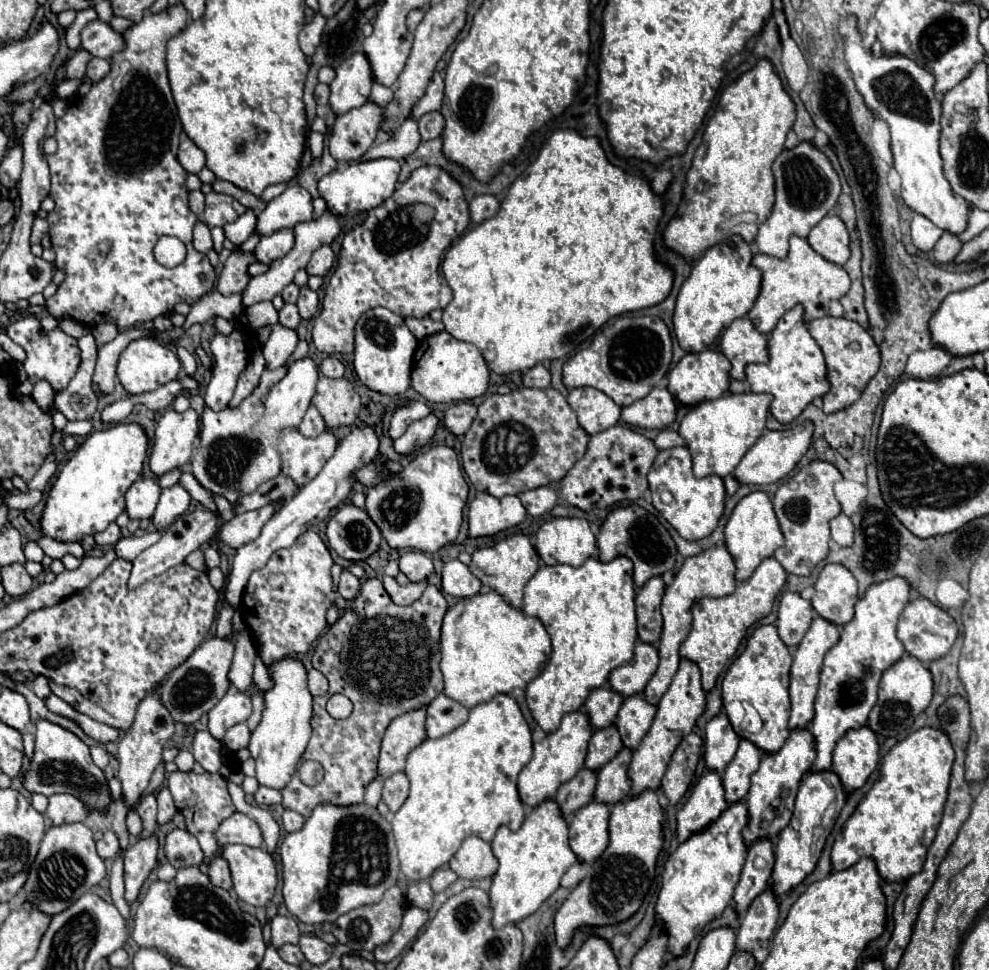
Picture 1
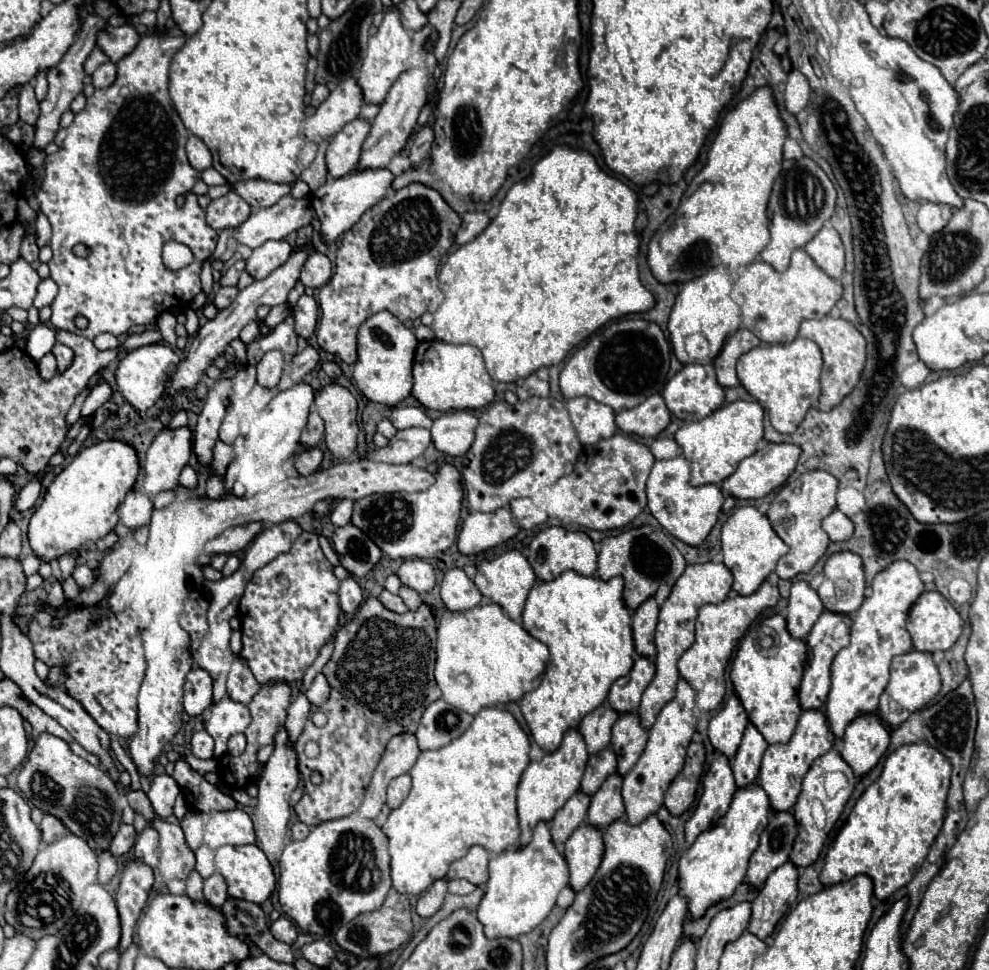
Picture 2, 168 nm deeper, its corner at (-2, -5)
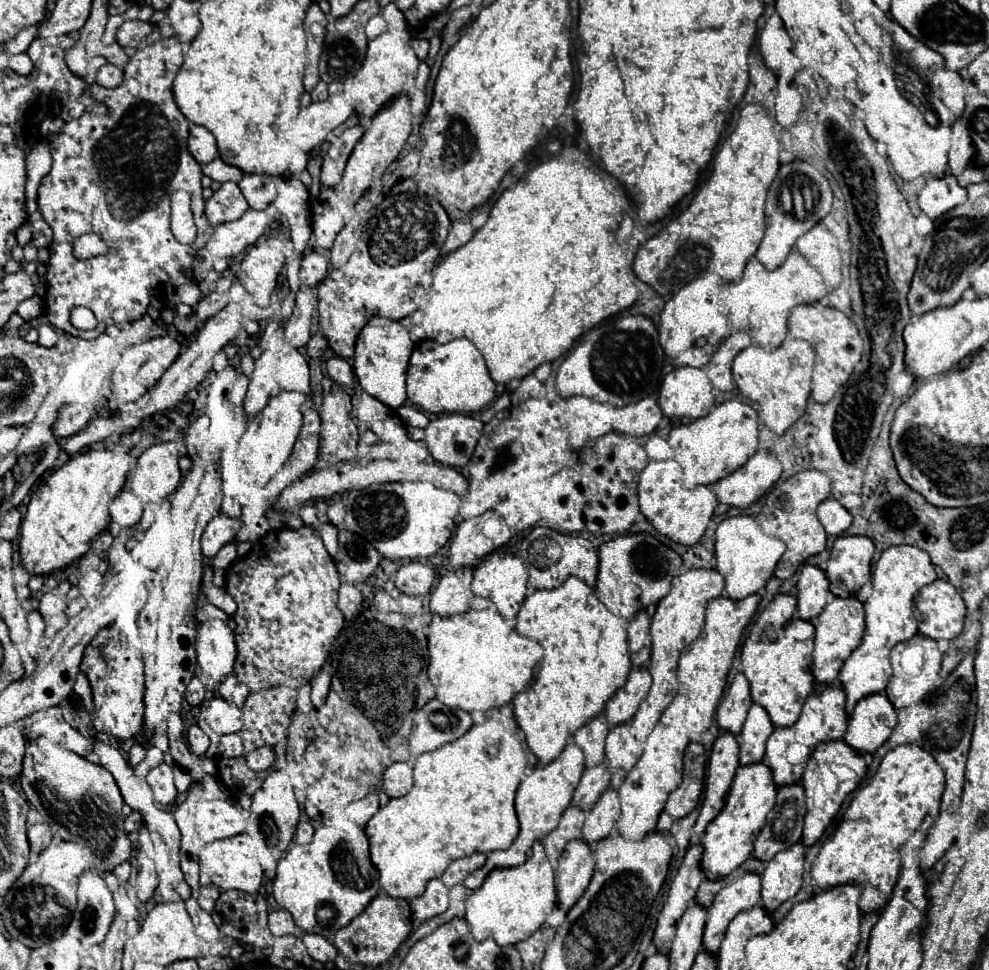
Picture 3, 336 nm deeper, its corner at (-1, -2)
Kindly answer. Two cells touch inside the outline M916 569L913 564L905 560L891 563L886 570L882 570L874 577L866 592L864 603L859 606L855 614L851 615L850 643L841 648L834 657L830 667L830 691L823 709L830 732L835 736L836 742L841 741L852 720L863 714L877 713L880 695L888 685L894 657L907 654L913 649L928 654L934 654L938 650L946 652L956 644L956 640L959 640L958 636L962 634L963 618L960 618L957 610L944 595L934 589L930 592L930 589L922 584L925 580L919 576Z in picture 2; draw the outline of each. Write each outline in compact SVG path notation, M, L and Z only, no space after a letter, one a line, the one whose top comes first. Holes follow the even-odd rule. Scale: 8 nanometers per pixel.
M897 560L879 572L868 587L864 603L851 615L850 643L841 648L830 667L830 691L823 713L836 742L841 741L845 730L863 714L877 713L880 695L888 685L894 657L913 651L913 642L907 630L911 606L916 603L927 586L910 562Z
M930 589L925 590L911 606L907 618L907 630L913 642L913 649L928 654L934 654L938 650L942 652L950 650L956 644L956 640L959 640L958 636L962 634L964 626L962 619L944 595L934 589L931 589L931 592Z

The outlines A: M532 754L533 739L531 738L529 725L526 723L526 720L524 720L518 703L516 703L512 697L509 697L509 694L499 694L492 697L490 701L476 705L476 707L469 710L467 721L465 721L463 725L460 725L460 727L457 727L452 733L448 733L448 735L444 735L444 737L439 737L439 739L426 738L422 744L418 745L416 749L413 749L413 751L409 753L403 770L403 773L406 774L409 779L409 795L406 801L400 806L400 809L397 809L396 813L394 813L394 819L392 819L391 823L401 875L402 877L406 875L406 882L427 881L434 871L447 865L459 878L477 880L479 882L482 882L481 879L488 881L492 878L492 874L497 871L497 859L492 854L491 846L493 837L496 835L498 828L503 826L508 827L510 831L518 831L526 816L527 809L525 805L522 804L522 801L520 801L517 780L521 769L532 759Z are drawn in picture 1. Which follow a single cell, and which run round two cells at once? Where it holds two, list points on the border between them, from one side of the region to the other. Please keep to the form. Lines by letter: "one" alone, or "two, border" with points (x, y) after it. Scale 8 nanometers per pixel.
A: two, border (490, 843), (475, 834), (470, 834), (450, 857), (448, 864)

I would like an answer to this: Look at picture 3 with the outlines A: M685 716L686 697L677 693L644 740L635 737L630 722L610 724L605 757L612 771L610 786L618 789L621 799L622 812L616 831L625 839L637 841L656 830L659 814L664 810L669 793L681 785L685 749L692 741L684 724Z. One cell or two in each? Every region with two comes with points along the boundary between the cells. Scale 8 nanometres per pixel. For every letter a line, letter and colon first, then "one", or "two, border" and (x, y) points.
A: two, border (644, 740), (640, 757), (622, 779), (618, 788)

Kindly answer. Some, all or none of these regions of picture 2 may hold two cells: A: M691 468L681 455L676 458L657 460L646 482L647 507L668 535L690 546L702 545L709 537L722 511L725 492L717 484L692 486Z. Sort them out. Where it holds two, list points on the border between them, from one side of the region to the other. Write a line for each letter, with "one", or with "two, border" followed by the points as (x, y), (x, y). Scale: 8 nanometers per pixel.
A: one

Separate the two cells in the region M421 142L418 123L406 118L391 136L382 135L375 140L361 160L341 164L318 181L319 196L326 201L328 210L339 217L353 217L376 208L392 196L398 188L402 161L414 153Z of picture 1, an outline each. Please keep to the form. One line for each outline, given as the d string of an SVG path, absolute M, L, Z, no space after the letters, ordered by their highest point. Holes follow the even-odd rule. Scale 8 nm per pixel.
M406 118L400 127L392 132L391 136L382 135L378 137L361 160L389 157L403 161L405 157L414 153L420 142L418 123L415 119Z
M381 157L379 159L357 160L341 164L339 168L324 175L318 181L319 196L326 201L328 210L339 217L353 217L376 208L392 196L398 188L398 176L402 161Z

